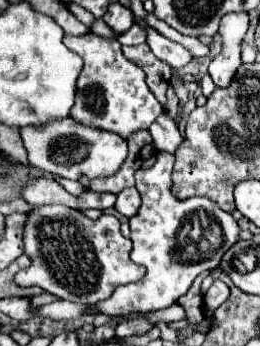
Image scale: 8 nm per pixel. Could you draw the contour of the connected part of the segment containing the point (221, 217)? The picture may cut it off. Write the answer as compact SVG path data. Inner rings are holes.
M161 151L157 153L157 161L153 167L135 171L135 189L139 191L143 203L139 211L129 219L131 241L133 241L131 259L137 265L143 265L147 273L139 283L117 287L111 299L93 305L105 315L117 317L117 315L127 315L131 311L149 313L177 303L177 299L187 293L193 279L201 271L215 269L223 253L239 239L239 225L233 219L233 215L219 209L211 199L191 197L179 201L177 197L171 195L174 163L173 154ZM193 221L199 221L199 225L203 227L201 241L189 239L189 229L193 227Z

